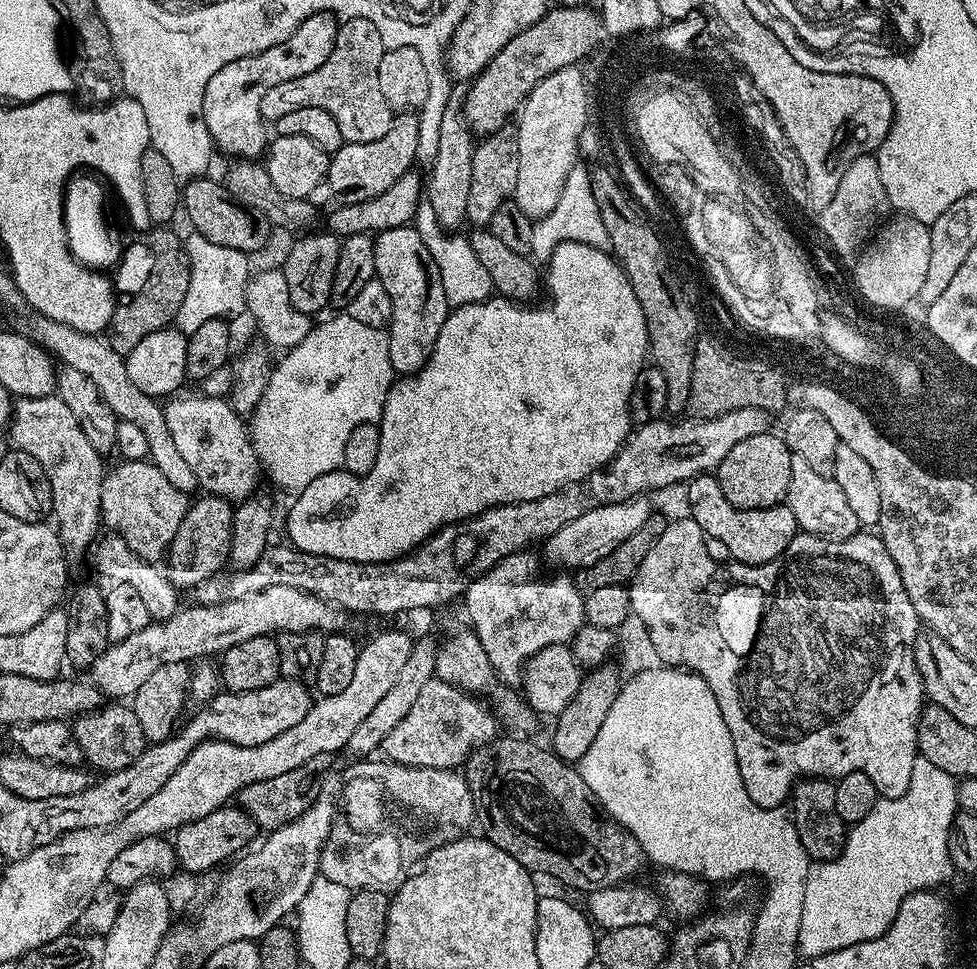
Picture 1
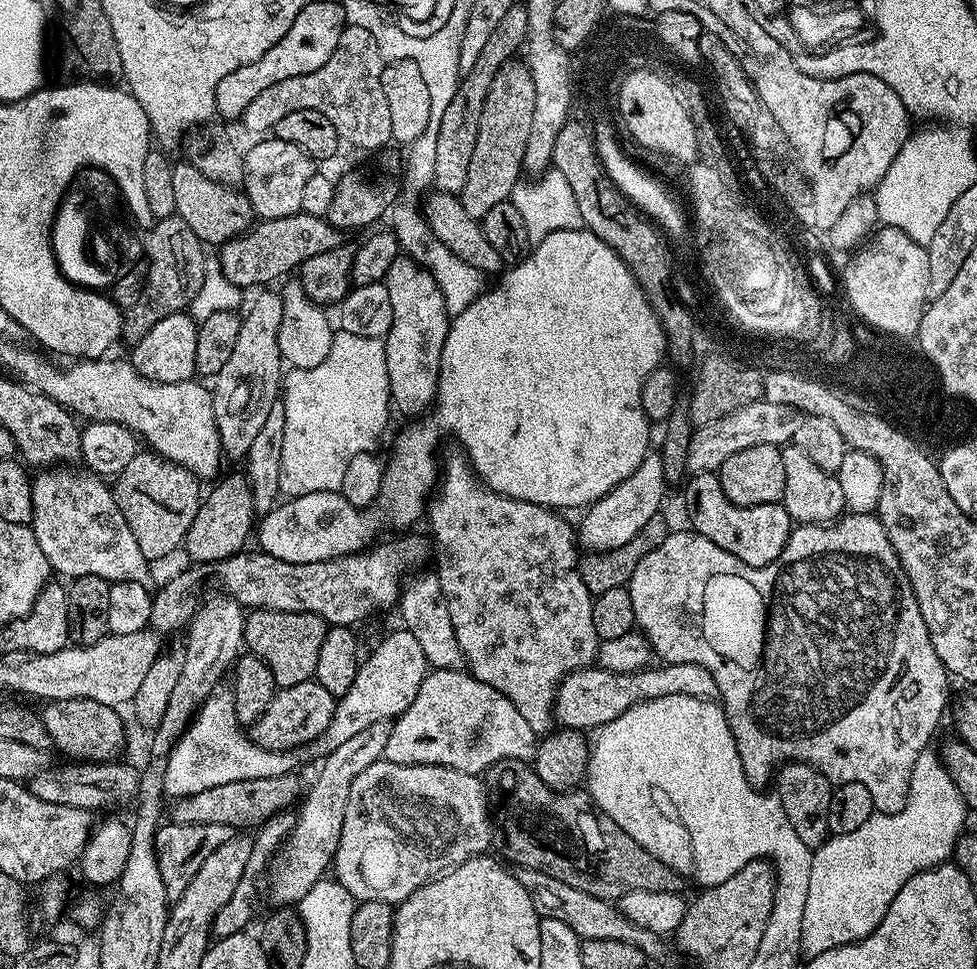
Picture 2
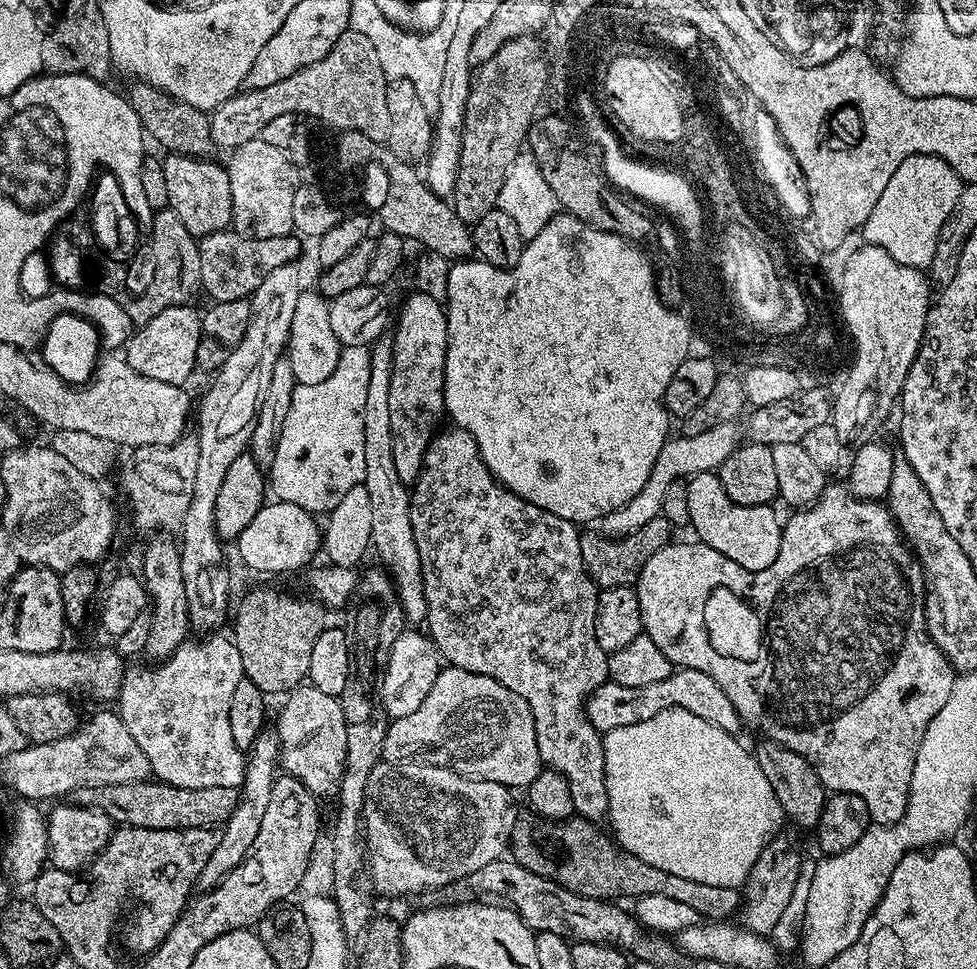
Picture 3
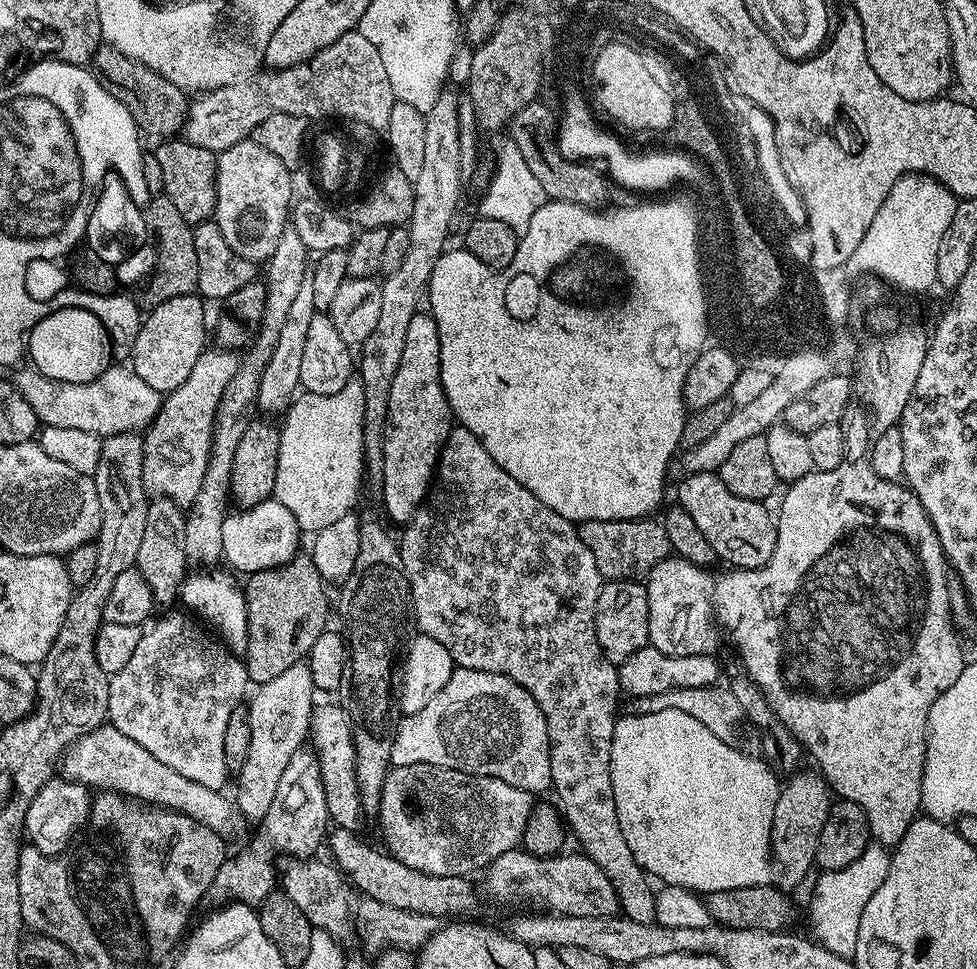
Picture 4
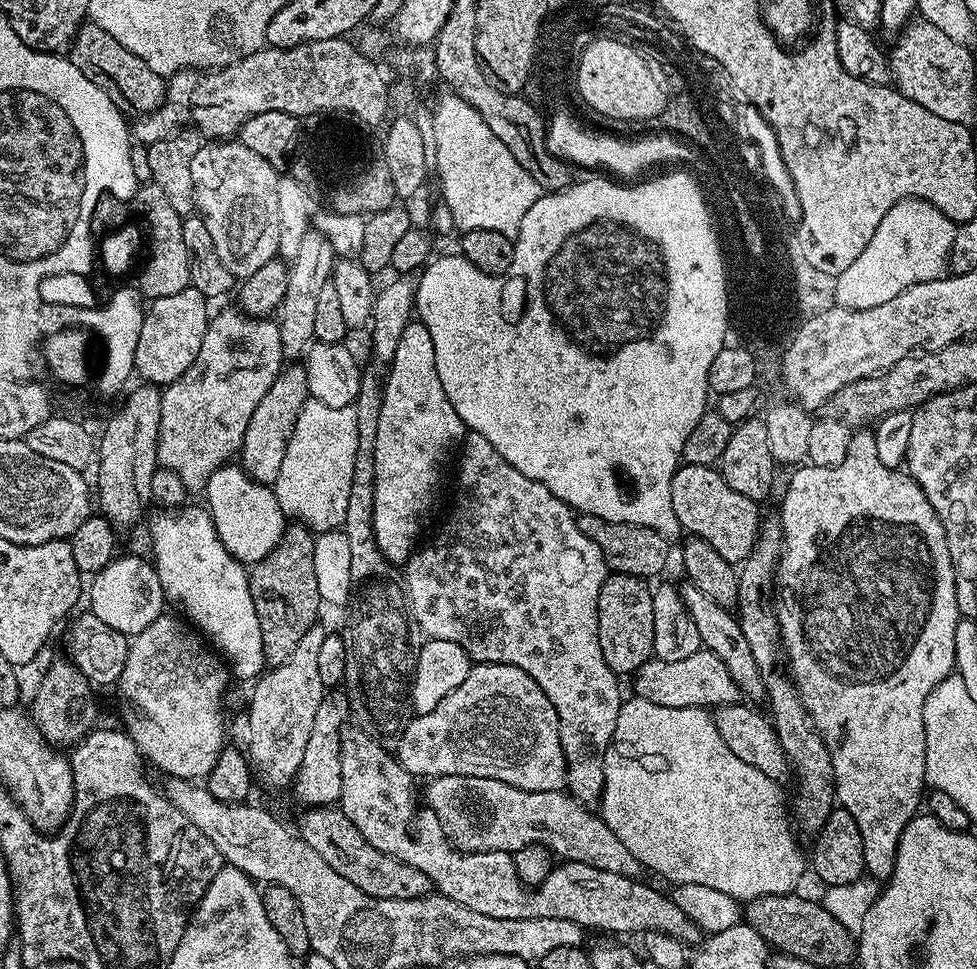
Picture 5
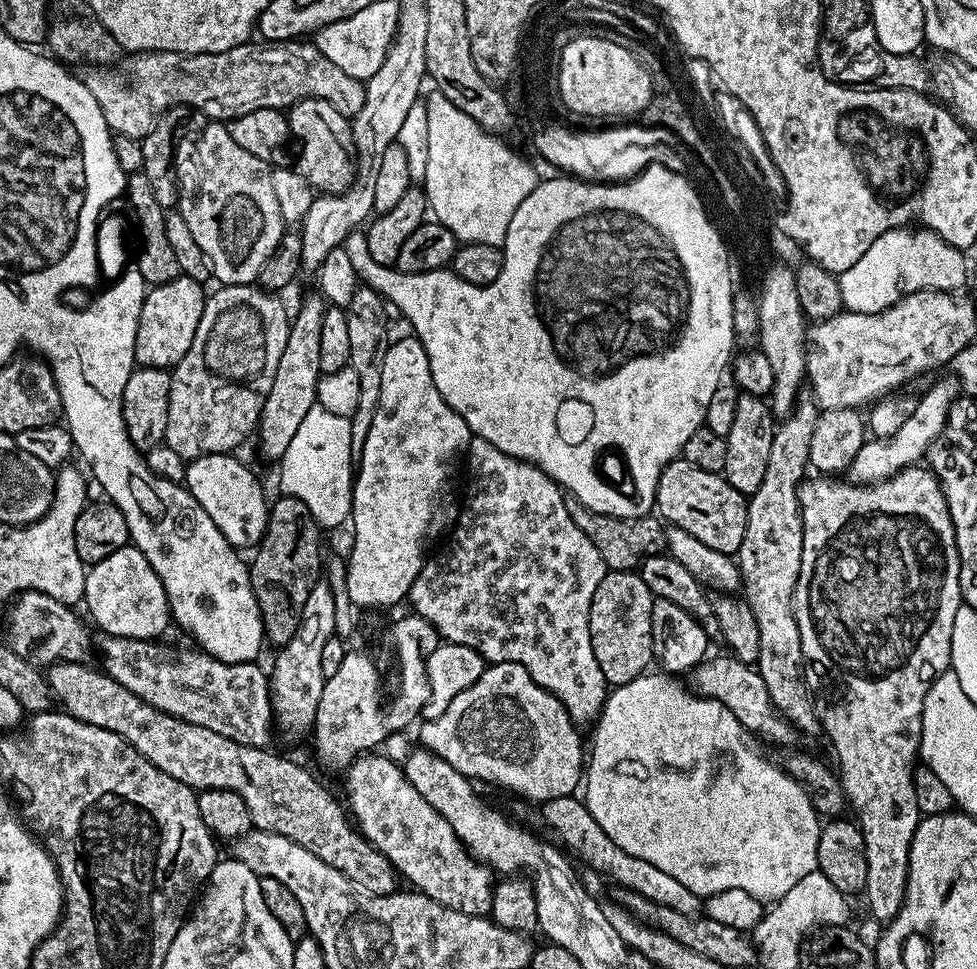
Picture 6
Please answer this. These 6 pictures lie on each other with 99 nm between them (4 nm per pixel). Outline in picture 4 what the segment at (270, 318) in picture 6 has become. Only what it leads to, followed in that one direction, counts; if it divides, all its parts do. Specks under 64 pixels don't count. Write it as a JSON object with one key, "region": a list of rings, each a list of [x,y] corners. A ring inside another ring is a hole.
{"region":[[[204,351],[198,362],[194,362],[194,370],[190,370],[186,382],[163,397],[160,413],[143,433],[142,482],[149,497],[170,498],[181,506],[192,504],[194,498],[198,498],[206,462],[210,462],[218,402],[222,402],[222,394],[226,386],[230,386],[230,378],[234,378],[241,362],[235,351],[215,351]]]}

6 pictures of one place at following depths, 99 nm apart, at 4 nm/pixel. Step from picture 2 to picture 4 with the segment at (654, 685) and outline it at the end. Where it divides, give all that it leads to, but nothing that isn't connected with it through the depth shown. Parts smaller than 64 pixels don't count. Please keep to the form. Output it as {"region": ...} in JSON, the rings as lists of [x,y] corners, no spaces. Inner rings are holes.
{"region":[[[702,686],[701,688],[683,688],[682,690],[666,690],[666,694],[650,694],[649,696],[635,697],[635,715],[650,714],[658,710],[682,710],[682,714],[690,714],[690,718],[702,722],[714,738],[726,742],[734,750],[738,750],[747,756],[760,756],[760,739],[756,733],[755,726],[746,718],[742,705],[738,698],[734,698],[731,687],[724,686]]]}

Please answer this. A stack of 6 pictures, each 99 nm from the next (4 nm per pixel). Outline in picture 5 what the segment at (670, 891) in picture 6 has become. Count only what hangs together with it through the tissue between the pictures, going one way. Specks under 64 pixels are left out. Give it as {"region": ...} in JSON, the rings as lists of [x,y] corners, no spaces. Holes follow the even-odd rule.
{"region":[[[434,776],[427,781],[428,789],[423,789],[422,796],[436,813],[442,814],[444,832],[448,842],[462,852],[517,852],[522,846],[541,844],[552,851],[553,857],[561,861],[582,862],[586,866],[594,866],[598,870],[610,870],[610,874],[622,874],[633,878],[639,877],[642,866],[622,841],[618,834],[606,826],[606,822],[595,811],[581,804],[567,791],[559,792],[527,792],[518,790],[518,786],[510,786],[506,782],[498,782],[494,778],[474,778],[473,776]]]}

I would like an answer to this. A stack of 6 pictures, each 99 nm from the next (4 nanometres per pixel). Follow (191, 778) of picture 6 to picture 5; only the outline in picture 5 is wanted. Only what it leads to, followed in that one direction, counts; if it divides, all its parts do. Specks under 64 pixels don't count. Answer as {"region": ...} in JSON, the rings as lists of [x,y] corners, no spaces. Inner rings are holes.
{"region":[[[312,806],[304,810],[300,816],[298,835],[306,842],[306,846],[310,846],[310,850],[315,850],[325,860],[326,866],[338,870],[338,874],[342,874],[342,878],[346,878],[346,882],[354,882],[354,886],[358,886],[358,890],[362,890],[374,898],[409,900],[410,898],[422,898],[433,891],[432,880],[426,878],[426,874],[422,874],[422,870],[414,870],[414,866],[406,866],[406,862],[402,862],[390,854],[382,854],[382,850],[370,846],[370,842],[366,842],[366,838],[362,838],[358,826],[354,826],[354,822],[350,822],[350,818],[346,818],[346,814],[338,806]]]}

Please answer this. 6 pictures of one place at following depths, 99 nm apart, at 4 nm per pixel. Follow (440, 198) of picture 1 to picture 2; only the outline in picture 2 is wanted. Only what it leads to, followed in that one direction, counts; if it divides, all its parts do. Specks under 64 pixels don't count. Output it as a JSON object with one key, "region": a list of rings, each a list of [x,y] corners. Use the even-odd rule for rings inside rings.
{"region":[[[517,2],[510,10],[506,10],[502,22],[498,22],[498,27],[494,29],[494,34],[490,34],[486,46],[482,46],[474,66],[470,66],[470,70],[461,75],[454,98],[450,98],[450,106],[446,106],[446,114],[442,114],[442,126],[439,127],[438,150],[435,151],[435,191],[458,194],[462,190],[462,186],[466,186],[466,173],[470,170],[470,158],[474,155],[474,142],[478,138],[478,122],[482,118],[482,102],[486,102],[486,93],[490,91],[490,82],[494,82],[494,74],[498,74],[500,67],[507,60],[513,59],[523,49],[524,39],[527,36],[526,10],[523,3]]]}

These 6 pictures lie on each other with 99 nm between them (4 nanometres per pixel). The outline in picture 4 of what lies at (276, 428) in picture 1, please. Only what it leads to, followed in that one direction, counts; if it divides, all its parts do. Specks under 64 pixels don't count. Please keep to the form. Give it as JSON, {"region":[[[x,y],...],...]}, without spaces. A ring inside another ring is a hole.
{"region":[[[350,379],[338,394],[297,395],[282,420],[278,474],[272,494],[294,514],[301,533],[315,534],[357,507],[360,480],[362,484],[366,476],[362,382]]]}

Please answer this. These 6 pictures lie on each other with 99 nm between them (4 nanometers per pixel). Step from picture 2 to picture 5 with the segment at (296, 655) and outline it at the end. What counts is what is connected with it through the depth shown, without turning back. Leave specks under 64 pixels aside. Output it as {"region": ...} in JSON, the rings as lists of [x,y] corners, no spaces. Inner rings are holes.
{"region":[[[299,522],[293,523],[285,527],[278,546],[274,546],[270,554],[251,565],[248,585],[254,598],[254,610],[258,614],[258,626],[262,630],[265,665],[275,666],[286,662],[286,658],[294,654],[294,646],[298,646],[302,634],[317,627],[316,615],[322,609],[322,601],[314,575],[315,541],[316,536],[311,528]]]}

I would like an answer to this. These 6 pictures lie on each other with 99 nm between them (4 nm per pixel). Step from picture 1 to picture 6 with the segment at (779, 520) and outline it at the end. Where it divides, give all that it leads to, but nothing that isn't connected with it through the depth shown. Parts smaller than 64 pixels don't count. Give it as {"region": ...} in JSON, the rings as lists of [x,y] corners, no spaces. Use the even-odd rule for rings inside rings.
{"region":[[[683,458],[670,461],[666,470],[662,470],[662,478],[658,478],[655,511],[661,521],[686,530],[686,534],[694,534],[702,546],[710,546],[710,550],[718,550],[727,556],[739,553],[742,538],[746,538],[746,497],[734,490],[723,474],[698,470]]]}

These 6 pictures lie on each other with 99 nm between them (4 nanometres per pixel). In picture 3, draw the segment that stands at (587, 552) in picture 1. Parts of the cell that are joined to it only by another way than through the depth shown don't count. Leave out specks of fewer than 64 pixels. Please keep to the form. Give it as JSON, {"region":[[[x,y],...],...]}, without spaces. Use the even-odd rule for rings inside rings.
{"region":[[[736,420],[722,422],[702,434],[686,436],[683,434],[673,435],[662,446],[658,453],[658,460],[654,462],[654,470],[650,470],[650,478],[646,478],[646,484],[626,506],[618,506],[610,514],[603,516],[598,521],[598,528],[606,536],[629,536],[638,530],[638,526],[646,526],[654,517],[660,515],[662,510],[662,494],[670,486],[670,482],[684,480],[697,476],[699,472],[716,472],[726,458],[736,449],[742,440],[742,428]],[[741,436],[741,437],[740,437]]]}

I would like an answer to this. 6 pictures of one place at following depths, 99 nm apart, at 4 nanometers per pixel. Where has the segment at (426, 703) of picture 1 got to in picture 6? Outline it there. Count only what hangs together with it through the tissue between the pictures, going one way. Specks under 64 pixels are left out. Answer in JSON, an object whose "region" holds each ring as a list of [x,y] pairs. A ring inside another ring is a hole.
{"region":[[[518,662],[488,664],[474,686],[453,698],[438,718],[424,720],[419,728],[419,743],[442,758],[445,765],[454,766],[458,774],[473,782],[485,780],[488,784],[509,788],[528,800],[543,802],[573,795],[581,787],[586,772],[586,744],[580,741],[581,729],[570,718],[566,706],[562,706],[554,694],[538,686],[526,666]]]}

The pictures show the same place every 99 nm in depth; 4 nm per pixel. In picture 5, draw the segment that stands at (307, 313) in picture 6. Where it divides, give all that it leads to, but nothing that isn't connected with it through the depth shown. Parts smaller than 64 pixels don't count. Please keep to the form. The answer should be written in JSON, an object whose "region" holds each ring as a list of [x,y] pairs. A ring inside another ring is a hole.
{"region":[[[300,362],[281,367],[270,390],[266,390],[262,402],[258,402],[254,414],[250,414],[250,426],[246,426],[246,438],[242,438],[238,464],[249,478],[260,484],[275,485],[286,458],[290,434],[294,434],[294,422],[298,422],[298,414],[309,399],[307,367]]]}

